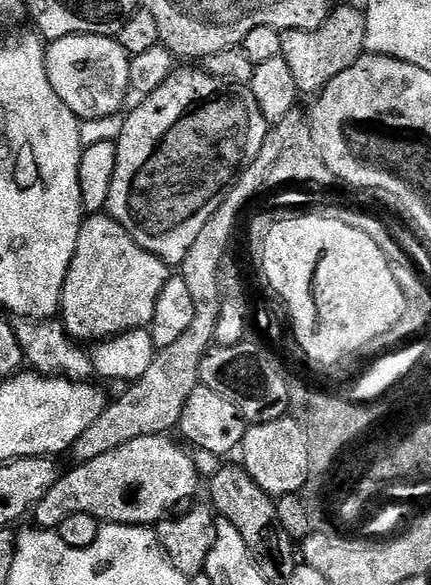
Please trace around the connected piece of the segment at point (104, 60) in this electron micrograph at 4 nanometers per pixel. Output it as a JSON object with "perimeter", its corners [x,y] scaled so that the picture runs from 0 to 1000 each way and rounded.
{"perimeter":[[[193,56],[186,63],[151,63],[137,70],[114,72],[107,85],[107,120],[111,135],[148,169],[148,176],[190,207],[204,203],[232,203],[276,191],[292,173],[292,159],[302,152],[302,92],[278,80],[278,74],[262,63],[225,63],[211,56]]]}

